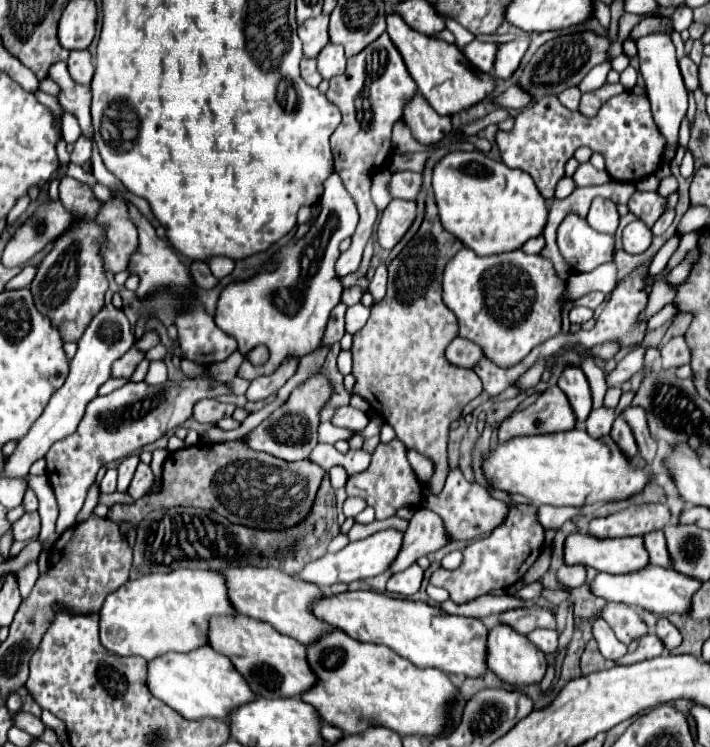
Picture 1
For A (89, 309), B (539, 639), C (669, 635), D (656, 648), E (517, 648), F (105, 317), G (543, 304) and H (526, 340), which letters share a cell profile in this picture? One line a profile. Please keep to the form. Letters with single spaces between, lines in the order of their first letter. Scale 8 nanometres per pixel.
A
B
C
D
E
F
G H

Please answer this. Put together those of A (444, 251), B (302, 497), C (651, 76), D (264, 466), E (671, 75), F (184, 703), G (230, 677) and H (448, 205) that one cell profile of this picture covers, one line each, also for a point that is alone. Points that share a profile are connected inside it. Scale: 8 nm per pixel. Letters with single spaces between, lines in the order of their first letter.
A
B D
C E
F G
H

